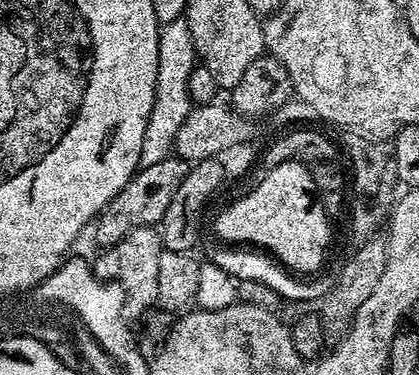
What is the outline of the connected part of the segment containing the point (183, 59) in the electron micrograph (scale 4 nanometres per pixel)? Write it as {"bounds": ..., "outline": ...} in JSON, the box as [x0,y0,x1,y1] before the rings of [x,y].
{"bounds":[138,18,197,167],"outline":[[[182,18],[162,25],[159,42],[159,74],[156,76],[156,96],[148,116],[147,131],[143,138],[143,149],[140,150],[138,167],[155,166],[166,160],[172,153],[173,142],[179,127],[186,121],[187,114],[192,112],[193,103],[189,96],[191,70],[197,67],[194,42],[190,28]]]}

